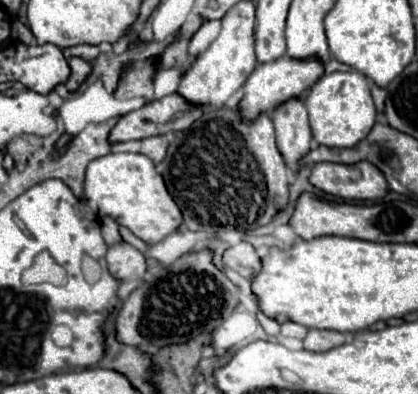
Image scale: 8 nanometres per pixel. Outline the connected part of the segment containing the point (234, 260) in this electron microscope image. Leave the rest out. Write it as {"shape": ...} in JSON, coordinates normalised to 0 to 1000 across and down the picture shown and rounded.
{"shape":[[[574,614],[574,619],[536,635],[531,660],[545,680],[565,685],[569,695],[579,695],[593,711],[612,695],[612,685],[622,685],[622,650],[612,645],[608,624],[593,614]]]}

